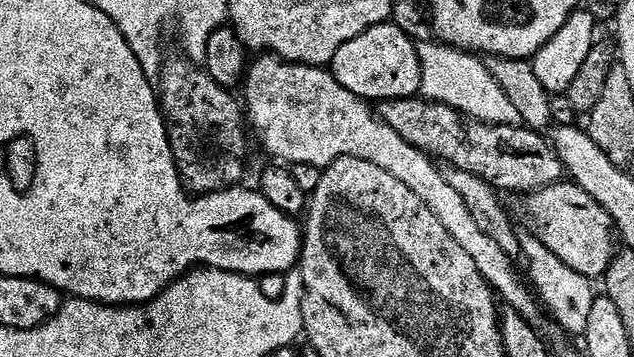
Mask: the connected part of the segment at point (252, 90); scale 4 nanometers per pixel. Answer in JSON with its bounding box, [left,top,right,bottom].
[242,55,535,323]

